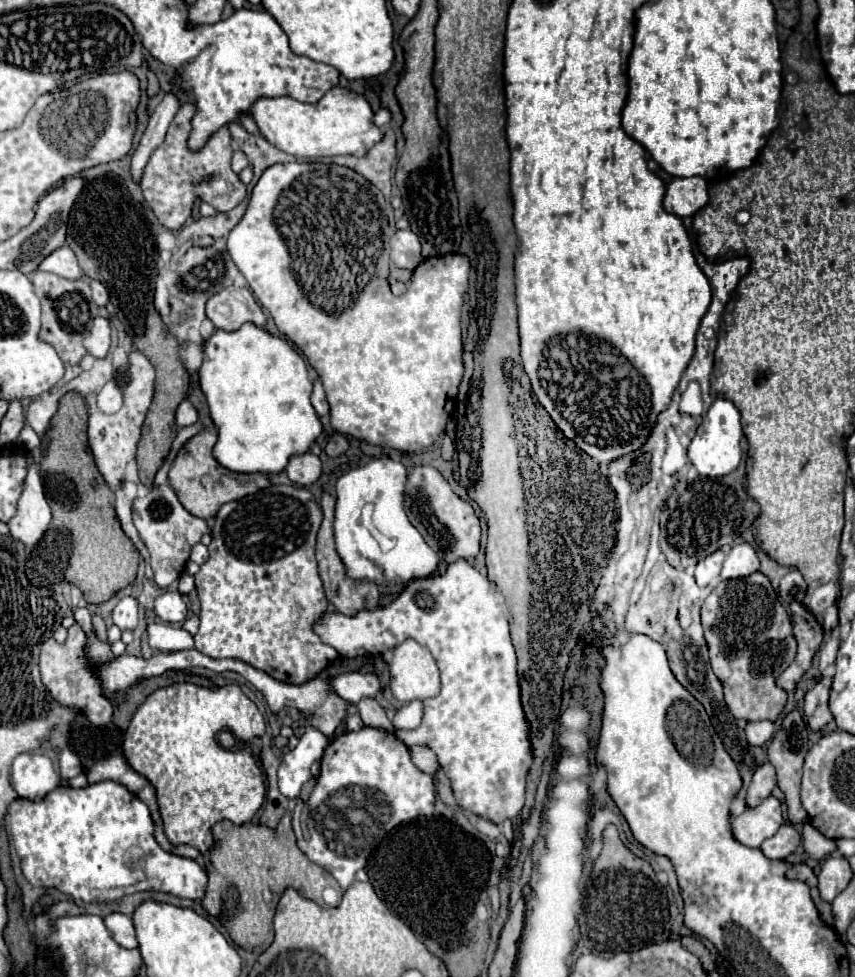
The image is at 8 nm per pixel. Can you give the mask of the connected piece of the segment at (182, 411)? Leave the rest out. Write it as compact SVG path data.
M184 400L184 402L178 406L178 410L176 410L176 424L178 424L178 428L192 426L196 420L198 420L196 408L190 404L190 400Z

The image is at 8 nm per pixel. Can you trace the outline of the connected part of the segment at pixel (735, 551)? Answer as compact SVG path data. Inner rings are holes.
M740 542L726 556L726 562L722 568L722 578L724 580L742 578L742 576L756 572L758 568L760 568L760 558L758 558L756 550L748 542Z

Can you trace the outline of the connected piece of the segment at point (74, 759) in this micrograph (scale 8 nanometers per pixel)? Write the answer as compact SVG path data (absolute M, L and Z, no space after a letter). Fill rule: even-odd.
M62 748L60 750L60 776L68 780L68 778L74 778L78 774L82 774L82 764L80 764L78 756L72 750Z

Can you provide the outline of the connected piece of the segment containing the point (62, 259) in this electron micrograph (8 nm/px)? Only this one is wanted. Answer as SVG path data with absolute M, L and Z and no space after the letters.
M60 246L52 254L48 254L40 262L38 270L52 272L52 274L58 274L62 278L80 278L82 276L82 268L78 266L76 256L68 246Z

